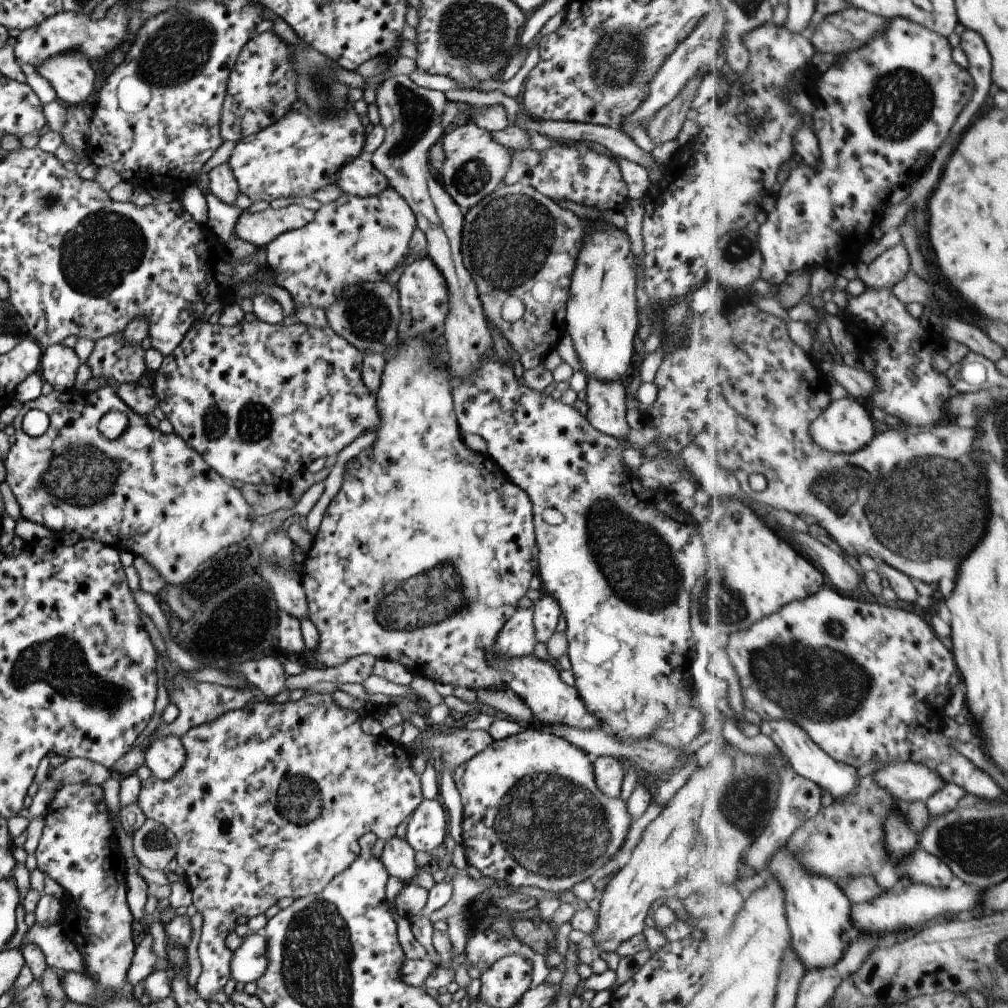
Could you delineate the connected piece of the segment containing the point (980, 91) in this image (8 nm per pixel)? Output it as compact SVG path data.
M965 29L960 38L959 46L969 66L966 70L976 82L977 94L973 95L973 102L963 108L963 112L957 118L957 122L949 130L948 137L950 140L953 140L967 126L970 117L977 108L983 108L983 102L985 102L985 98L987 98L987 94L991 90L991 84L993 84L993 78L991 78L991 54L989 54L987 44L981 38L981 34L975 30Z

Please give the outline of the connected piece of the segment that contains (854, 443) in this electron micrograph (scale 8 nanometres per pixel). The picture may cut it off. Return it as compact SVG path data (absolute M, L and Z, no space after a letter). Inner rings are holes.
M844 397L831 403L831 406L821 413L817 420L811 423L811 438L831 452L841 452L847 454L858 453L865 446L871 444L876 437L875 420L873 412L865 406L864 402L856 397Z

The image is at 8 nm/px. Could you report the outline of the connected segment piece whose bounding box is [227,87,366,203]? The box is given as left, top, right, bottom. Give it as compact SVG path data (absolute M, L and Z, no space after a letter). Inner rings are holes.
M349 88L347 110L335 116L317 115L307 106L290 110L273 124L235 143L227 166L237 181L238 192L251 202L271 202L279 198L312 196L319 189L337 184L337 172L363 150L364 126L353 111L353 104L362 98L362 89Z

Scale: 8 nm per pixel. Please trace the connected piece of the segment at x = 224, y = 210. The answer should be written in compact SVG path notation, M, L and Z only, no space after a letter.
M208 188L205 189L204 197L207 203L206 225L225 244L231 238L235 220L237 220L237 216L239 216L241 210L235 205L231 206L231 204L219 202Z

